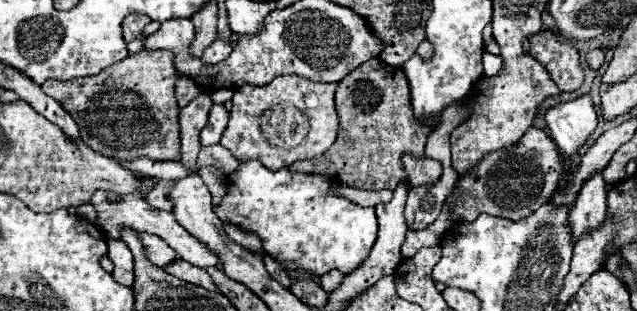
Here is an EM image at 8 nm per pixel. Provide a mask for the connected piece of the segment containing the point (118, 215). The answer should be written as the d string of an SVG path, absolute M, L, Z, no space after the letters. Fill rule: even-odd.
M148 182L148 188L144 188L144 192L134 192L132 196L120 196L118 202L106 200L104 190L94 192L94 196L92 196L90 202L92 202L92 206L94 206L96 212L98 212L96 226L98 226L108 238L120 238L120 228L124 228L124 226L136 228L136 232L156 234L156 236L160 236L170 248L174 248L176 254L178 254L182 260L188 260L190 264L196 264L196 266L200 266L200 268L218 268L218 270L222 270L220 258L218 258L204 242L200 242L198 238L194 238L192 234L188 234L188 232L176 222L176 218L172 216L172 212L164 212L164 210L156 210L156 208L148 206L148 202L144 200L144 196L146 196L146 192L150 192L150 190L152 190L152 182Z

